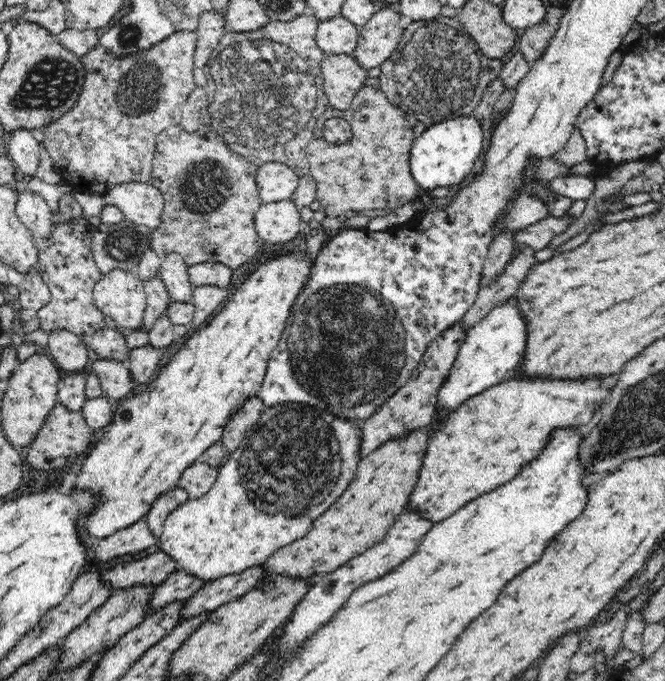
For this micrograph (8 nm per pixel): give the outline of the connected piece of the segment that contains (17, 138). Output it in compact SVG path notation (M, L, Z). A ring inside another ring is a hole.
M16 130L7 136L7 154L16 167L20 168L27 179L35 176L40 164L40 144L28 130Z

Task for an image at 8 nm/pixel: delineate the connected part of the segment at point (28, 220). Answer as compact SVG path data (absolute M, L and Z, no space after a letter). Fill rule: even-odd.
M30 190L22 192L15 211L22 224L31 230L33 236L44 238L43 240L51 237L53 226L56 224L54 212L39 194Z

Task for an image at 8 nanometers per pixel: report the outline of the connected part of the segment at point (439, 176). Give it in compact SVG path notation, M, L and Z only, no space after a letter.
M474 116L454 118L440 122L428 129L420 128L421 135L416 138L409 154L409 165L416 186L426 192L434 192L440 187L452 187L460 184L472 174L474 162L484 154L484 132L481 122Z

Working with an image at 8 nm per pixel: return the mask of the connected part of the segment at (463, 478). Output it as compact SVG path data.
M522 376L506 380L487 388L480 394L475 394L451 413L441 430L437 430L430 438L420 478L408 502L408 510L424 514L422 518L430 520L432 524L442 522L444 518L452 516L458 508L472 502L474 498L513 480L526 462L530 462L532 458L536 458L536 454L540 454L554 428L588 424L594 412L609 395L607 389L600 389L600 379L570 382L570 380L528 380L528 377Z

